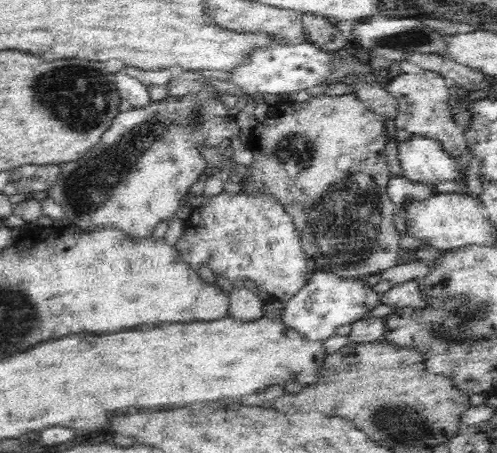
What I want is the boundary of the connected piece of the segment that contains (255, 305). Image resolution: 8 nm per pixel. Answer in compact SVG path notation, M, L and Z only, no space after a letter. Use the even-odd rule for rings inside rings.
M246 287L234 288L229 294L226 317L240 323L251 323L263 317L263 305L256 293Z

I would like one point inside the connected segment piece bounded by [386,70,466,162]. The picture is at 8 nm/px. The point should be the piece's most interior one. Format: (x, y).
(422, 109)

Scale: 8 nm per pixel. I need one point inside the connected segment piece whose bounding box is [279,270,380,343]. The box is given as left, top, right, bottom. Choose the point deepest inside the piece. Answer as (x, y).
(326, 302)

